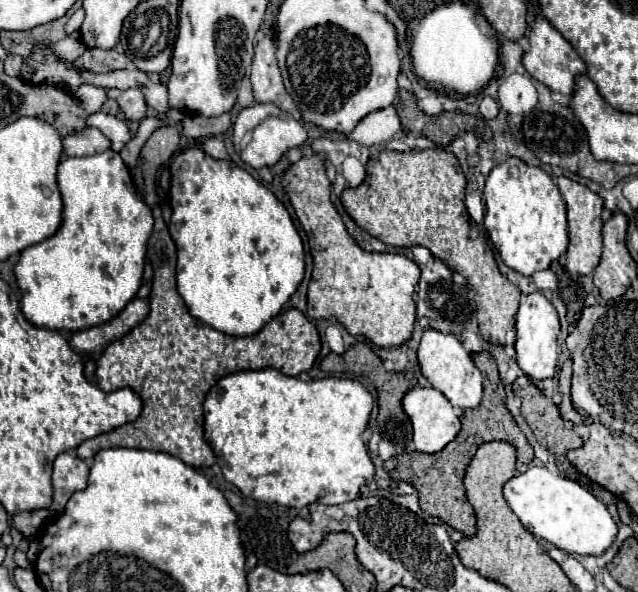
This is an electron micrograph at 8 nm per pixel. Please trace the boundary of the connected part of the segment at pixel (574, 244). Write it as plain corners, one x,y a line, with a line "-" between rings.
559,177
557,185
559,185
559,191
567,205
567,223
569,223
569,247
565,253
565,257
567,257
565,269
571,275
591,275
595,271
595,267
599,265
601,249
603,249
603,241
601,241
603,199
597,193
589,191
585,185
571,181
567,177

